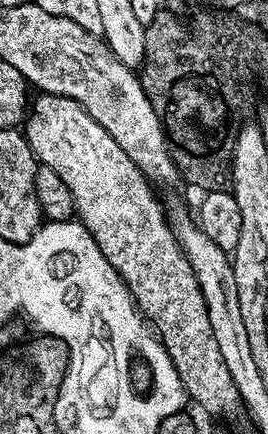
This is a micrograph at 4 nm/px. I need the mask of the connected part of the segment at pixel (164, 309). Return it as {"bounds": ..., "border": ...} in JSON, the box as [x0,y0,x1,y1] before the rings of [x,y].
{"bounds":[23,92,242,418],"border":[[[41,92],[36,96],[38,98],[34,102],[32,99],[23,122],[23,133],[34,158],[42,166],[55,168],[63,184],[71,188],[76,217],[87,228],[111,268],[115,268],[117,275],[125,281],[125,287],[136,302],[142,318],[160,338],[167,356],[171,356],[171,364],[175,364],[175,372],[179,372],[186,395],[192,401],[194,398],[213,418],[242,417],[239,388],[235,388],[235,380],[231,380],[223,352],[219,352],[219,344],[215,341],[215,332],[211,332],[211,320],[207,317],[207,306],[199,282],[195,280],[195,272],[167,221],[166,207],[161,207],[160,200],[149,187],[152,186],[150,181],[131,160],[131,156],[127,156],[127,152],[115,144],[112,136],[78,102],[58,94]]]}

